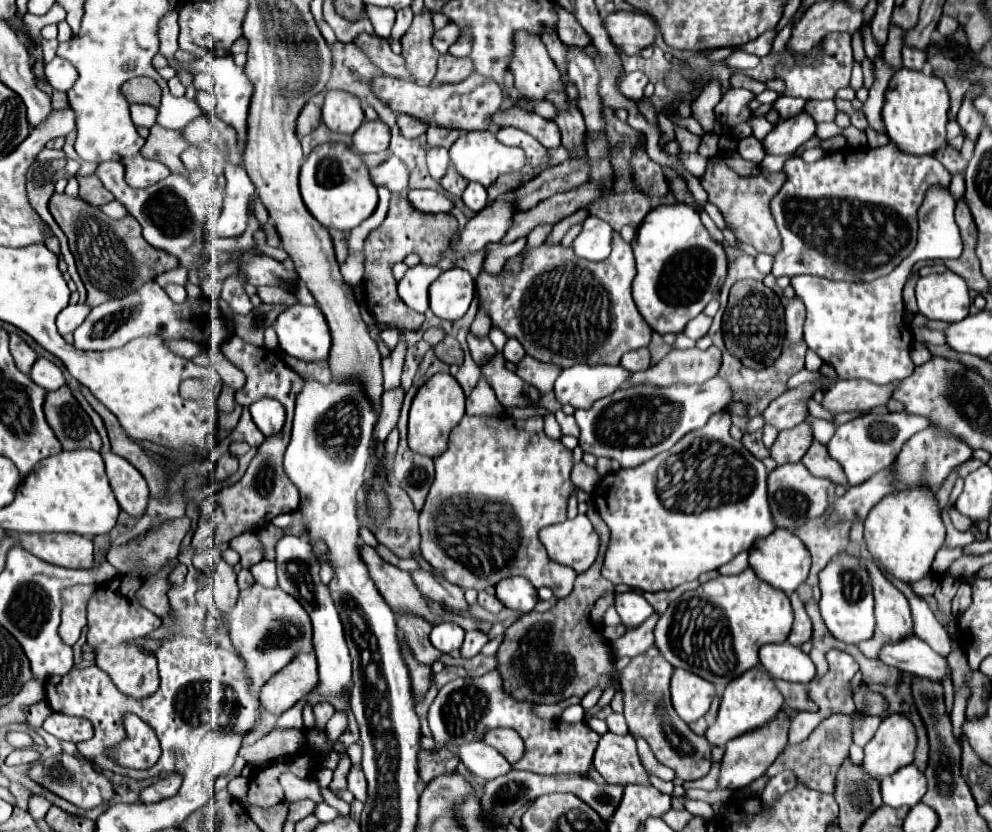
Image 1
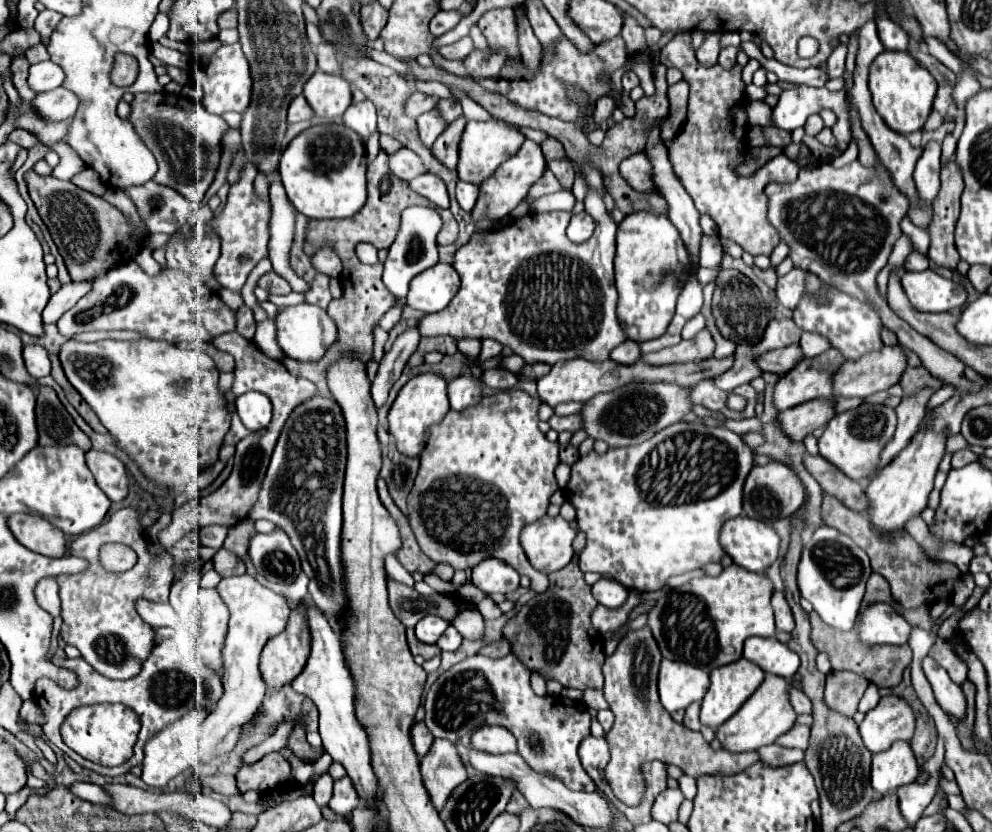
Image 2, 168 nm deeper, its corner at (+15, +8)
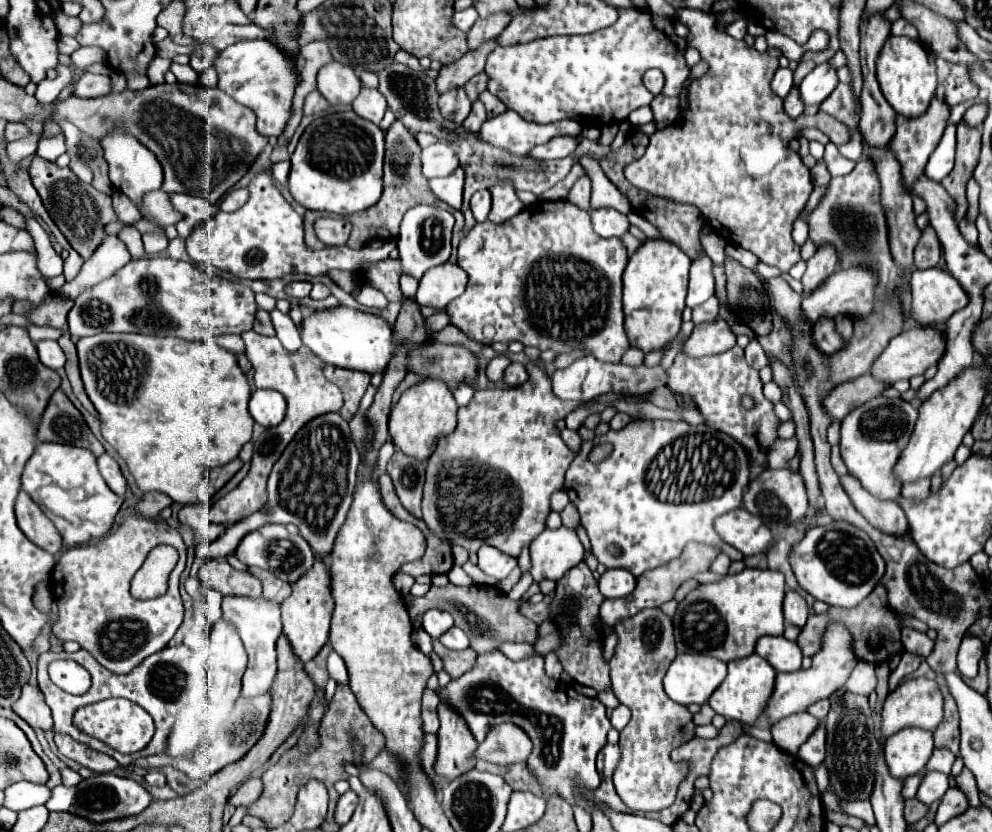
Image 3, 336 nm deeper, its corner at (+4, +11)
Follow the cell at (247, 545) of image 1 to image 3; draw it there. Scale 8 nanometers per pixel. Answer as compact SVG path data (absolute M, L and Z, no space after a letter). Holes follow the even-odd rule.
M223 559L205 560L198 571L201 581L201 593L213 589L219 591L223 597L237 595L237 597L259 597L261 583L251 575L233 569Z

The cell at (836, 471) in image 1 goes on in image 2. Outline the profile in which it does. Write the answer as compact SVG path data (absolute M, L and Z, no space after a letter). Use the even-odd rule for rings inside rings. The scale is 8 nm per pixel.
M804 452L802 462L826 494L832 494L834 498L838 498L842 504L846 504L848 508L852 508L856 512L864 512L864 508L868 506L868 500L862 494L862 486L858 482L844 476L844 472L840 472L834 464L830 464L820 454L812 456L812 454Z

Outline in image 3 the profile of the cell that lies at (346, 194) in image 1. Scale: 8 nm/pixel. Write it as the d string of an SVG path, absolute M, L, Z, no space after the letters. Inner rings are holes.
M341 111L317 117L301 135L295 153L291 155L291 171L287 187L293 199L311 211L327 211L335 215L351 215L375 205L383 191L383 155L385 133L371 121L363 121L355 111Z

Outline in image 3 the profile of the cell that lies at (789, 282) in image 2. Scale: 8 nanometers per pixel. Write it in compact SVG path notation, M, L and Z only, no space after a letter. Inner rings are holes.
M821 245L817 249L817 253L807 261L807 271L801 279L805 285L805 291L817 289L821 285L821 281L825 281L829 275L833 275L837 269L837 261L839 261L839 257L835 257L835 249L831 249L831 245Z

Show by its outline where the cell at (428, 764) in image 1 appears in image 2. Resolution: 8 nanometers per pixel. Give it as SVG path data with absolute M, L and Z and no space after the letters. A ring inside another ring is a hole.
M424 722L414 724L412 730L410 730L410 736L412 736L412 746L414 746L418 758L424 758L428 754L428 750L430 750L432 742L434 742L434 736L428 732Z

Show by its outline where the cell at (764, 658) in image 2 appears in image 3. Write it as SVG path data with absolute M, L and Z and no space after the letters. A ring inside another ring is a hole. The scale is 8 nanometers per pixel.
M761 637L757 641L757 649L763 659L767 659L777 671L799 671L801 669L801 649L795 641L785 637Z

